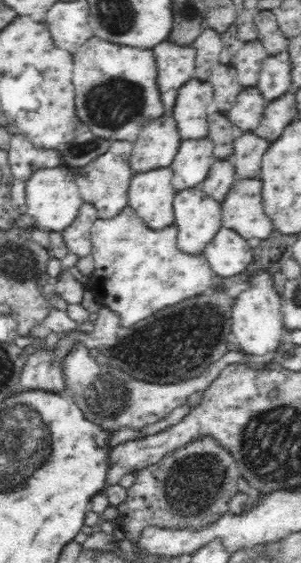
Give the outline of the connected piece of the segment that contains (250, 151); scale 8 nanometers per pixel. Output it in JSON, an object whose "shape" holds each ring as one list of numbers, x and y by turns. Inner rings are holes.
{"shape":[[244,132,234,141,231,155,237,178,253,179,261,177,261,157,269,149,269,141,261,139,254,132]]}

